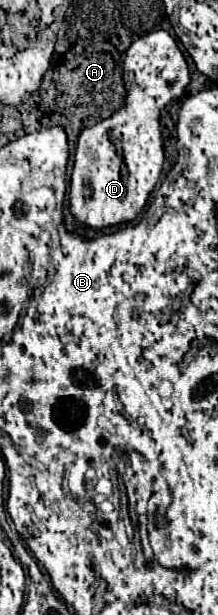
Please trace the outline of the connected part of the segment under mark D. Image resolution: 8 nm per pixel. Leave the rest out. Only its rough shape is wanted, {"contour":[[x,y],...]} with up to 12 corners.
{"contour":[[166,31],[130,45],[124,107],[82,131],[70,211],[132,221],[164,165],[160,111],[190,81]]}

